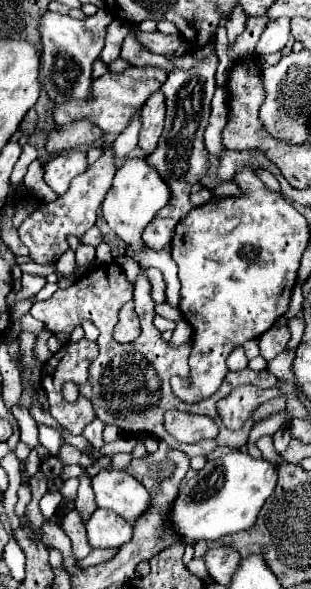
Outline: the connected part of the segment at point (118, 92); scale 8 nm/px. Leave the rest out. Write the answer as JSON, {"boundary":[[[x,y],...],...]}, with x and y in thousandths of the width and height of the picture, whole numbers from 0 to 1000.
{"boundary":[[[421,112],[415,119],[402,119],[395,126],[370,126],[370,122],[344,122],[338,129],[312,132],[299,143],[299,156],[305,156],[305,170],[286,170],[280,177],[196,177],[190,183],[177,183],[170,200],[190,214],[209,211],[235,211],[241,204],[286,204],[305,214],[331,217],[338,224],[357,228],[389,228],[421,200],[460,183],[460,177],[473,173],[473,166],[486,160],[498,160],[537,136],[537,119],[524,115],[498,115],[498,112]]]}

